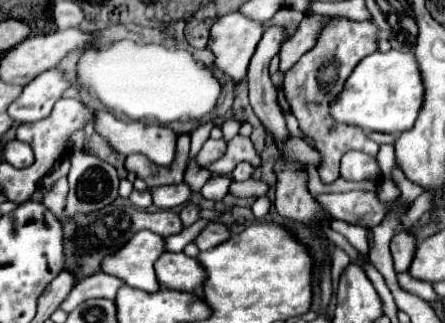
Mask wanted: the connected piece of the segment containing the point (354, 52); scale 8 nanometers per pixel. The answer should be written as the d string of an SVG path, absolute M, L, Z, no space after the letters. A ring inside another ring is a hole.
M327 17L317 43L311 51L301 55L301 59L285 73L285 99L291 105L293 115L299 121L299 127L315 141L317 151L323 155L323 163L319 167L319 175L323 183L331 183L339 177L339 159L351 151L363 151L367 155L377 155L379 145L367 139L363 129L359 127L345 127L331 119L329 115L329 101L343 89L343 83L355 69L355 65L365 57L377 51L379 29L373 21L353 21L347 17ZM335 127L335 129L331 129Z

